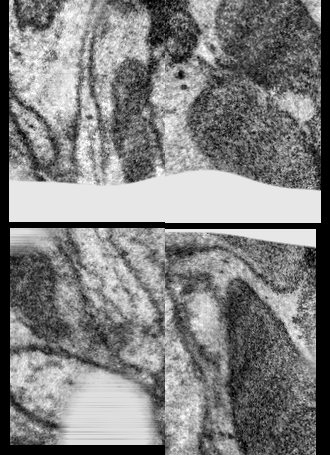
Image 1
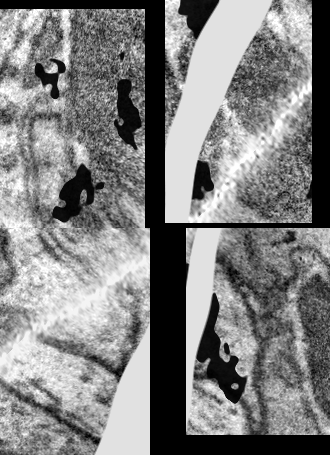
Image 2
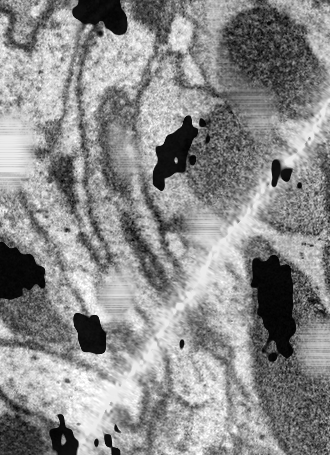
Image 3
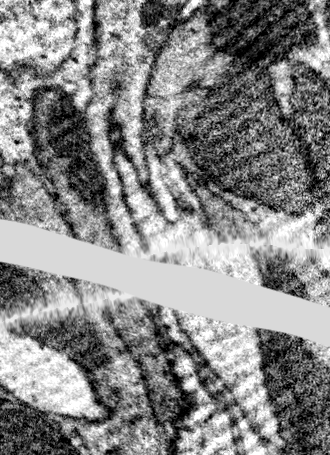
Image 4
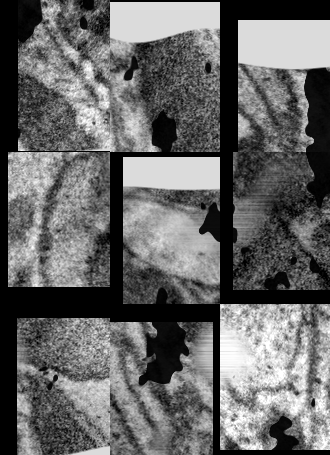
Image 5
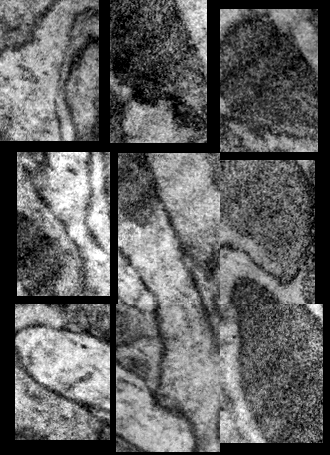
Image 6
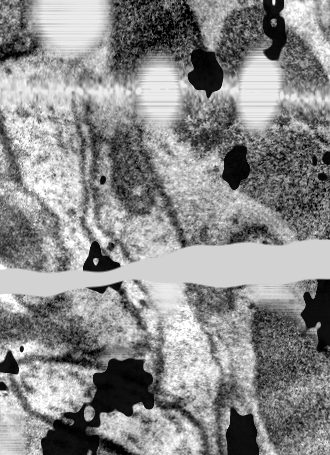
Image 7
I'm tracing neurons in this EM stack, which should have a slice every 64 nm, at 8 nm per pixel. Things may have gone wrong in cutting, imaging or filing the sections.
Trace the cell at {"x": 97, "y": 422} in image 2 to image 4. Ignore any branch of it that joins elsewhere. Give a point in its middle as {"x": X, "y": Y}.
{"x": 48, "y": 380}

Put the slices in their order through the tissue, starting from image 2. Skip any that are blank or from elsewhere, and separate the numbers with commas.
2, 7, 6, 1, 3, 5, 4

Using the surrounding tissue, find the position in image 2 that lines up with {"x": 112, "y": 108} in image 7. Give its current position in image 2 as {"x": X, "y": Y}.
{"x": 55, "y": 131}

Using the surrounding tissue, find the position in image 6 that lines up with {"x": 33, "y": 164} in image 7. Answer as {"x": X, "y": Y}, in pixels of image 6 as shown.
{"x": 42, "y": 174}

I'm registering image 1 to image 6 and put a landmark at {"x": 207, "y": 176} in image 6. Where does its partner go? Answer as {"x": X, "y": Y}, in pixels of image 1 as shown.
{"x": 194, "y": 137}

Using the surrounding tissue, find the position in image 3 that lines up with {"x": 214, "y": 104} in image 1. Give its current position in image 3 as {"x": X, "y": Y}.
{"x": 214, "y": 148}

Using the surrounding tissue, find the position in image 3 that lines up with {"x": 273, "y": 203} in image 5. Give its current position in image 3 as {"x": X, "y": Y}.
{"x": 254, "y": 90}

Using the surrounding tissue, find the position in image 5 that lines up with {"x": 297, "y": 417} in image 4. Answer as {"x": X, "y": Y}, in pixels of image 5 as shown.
{"x": 181, "y": 119}

